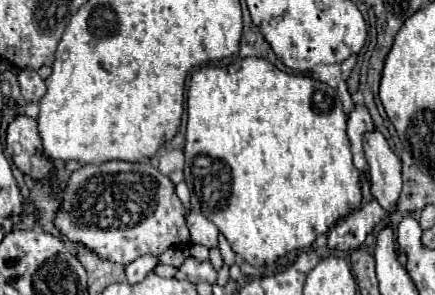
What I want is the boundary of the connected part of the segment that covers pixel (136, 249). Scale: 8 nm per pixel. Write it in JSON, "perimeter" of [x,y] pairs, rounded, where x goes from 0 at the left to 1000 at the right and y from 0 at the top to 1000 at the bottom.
{"perimeter":[[[248,546],[234,559],[189,559],[166,580],[152,641],[138,654],[143,695],[129,715],[124,763],[129,776],[166,824],[179,824],[216,851],[230,878],[290,898],[322,864],[372,864],[400,831],[434,831],[437,797],[428,769],[428,708],[405,661],[405,627],[372,593],[345,546],[290,553],[290,546]]]}

